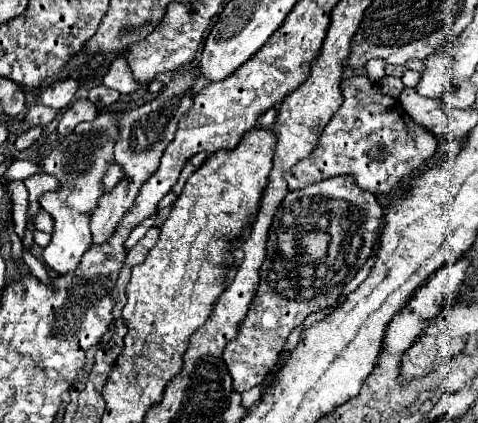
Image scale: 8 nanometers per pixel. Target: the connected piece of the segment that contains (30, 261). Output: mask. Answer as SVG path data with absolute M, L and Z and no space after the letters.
M24 250L24 252L22 252L22 260L24 260L24 264L30 268L30 272L32 272L32 274L34 274L38 280L42 280L44 284L50 284L48 268L44 266L44 262L42 262L42 260L34 258L30 250Z

